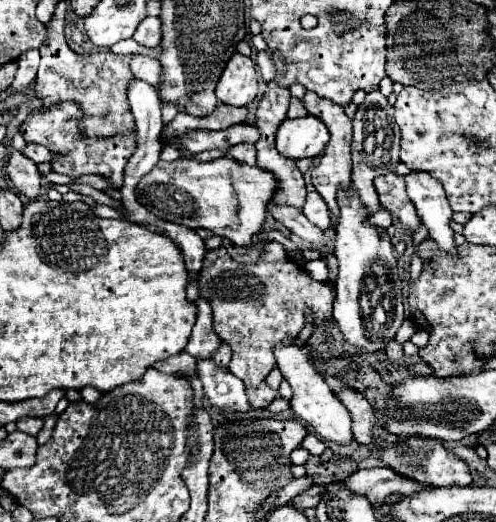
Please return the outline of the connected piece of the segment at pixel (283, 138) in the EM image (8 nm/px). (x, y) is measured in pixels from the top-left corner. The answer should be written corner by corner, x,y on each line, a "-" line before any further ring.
312,115
300,119
286,119
276,133
276,147
284,157
302,159
324,151
328,143
326,125

